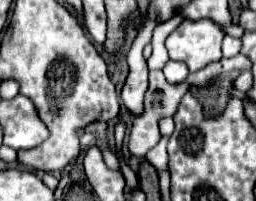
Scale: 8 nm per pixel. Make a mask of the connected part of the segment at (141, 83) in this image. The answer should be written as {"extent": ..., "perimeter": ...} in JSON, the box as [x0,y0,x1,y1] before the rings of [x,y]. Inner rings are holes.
{"extent":[121,22,155,112],"perimeter":[[[145,22],[143,28],[137,32],[137,38],[133,40],[129,52],[127,52],[127,64],[129,64],[129,78],[121,90],[121,102],[133,112],[141,112],[143,94],[147,88],[147,62],[143,58],[143,48],[151,42],[151,32],[155,28],[155,22]]]}

